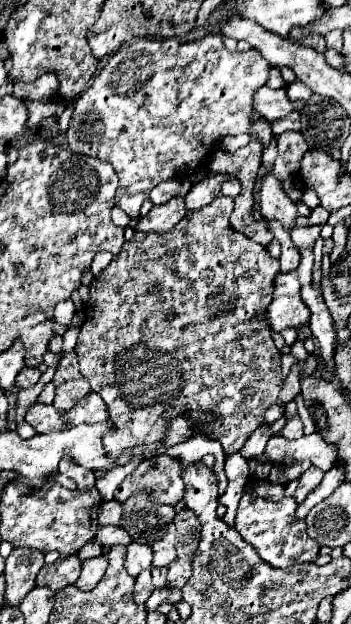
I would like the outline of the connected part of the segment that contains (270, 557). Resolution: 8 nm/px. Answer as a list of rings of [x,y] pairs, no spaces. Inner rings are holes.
[[[246,490],[244,496],[240,498],[234,526],[240,532],[240,536],[256,548],[260,558],[274,568],[286,568],[300,562],[312,562],[318,556],[320,546],[316,544],[316,540],[312,540],[306,534],[306,522],[302,520],[298,522],[294,518],[294,510],[296,510],[294,498],[282,498],[280,502],[274,502],[274,500],[264,500],[256,496],[254,490]]]

